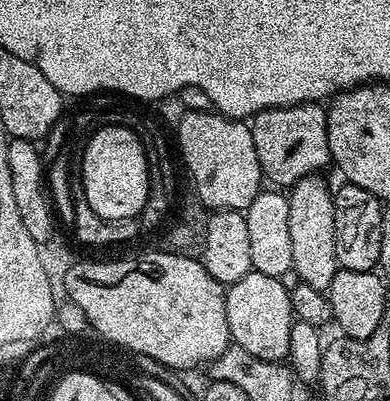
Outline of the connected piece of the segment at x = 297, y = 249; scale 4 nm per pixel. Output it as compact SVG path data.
M316 174L299 179L288 193L289 238L292 239L292 271L298 274L300 283L325 292L332 284L339 267L336 262L335 202L323 176Z

